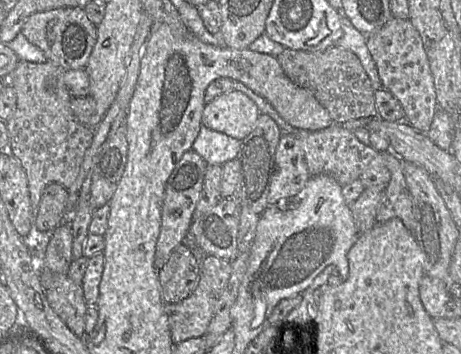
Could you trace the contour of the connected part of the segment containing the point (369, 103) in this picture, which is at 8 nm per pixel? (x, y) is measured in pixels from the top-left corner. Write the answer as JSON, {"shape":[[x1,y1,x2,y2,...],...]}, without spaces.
{"shape":[[332,46,323,51,304,51,285,48,277,56,289,79,310,91,328,111,334,123,369,120,377,117,375,90,361,62,352,52]]}

